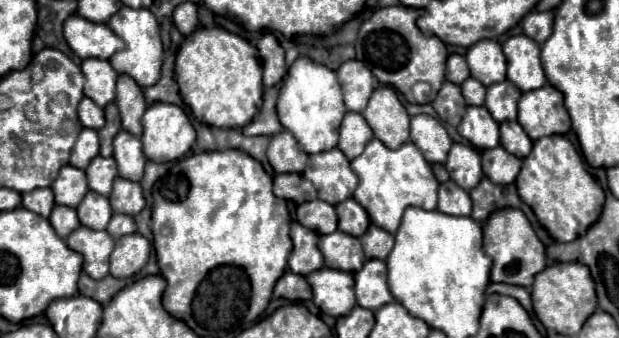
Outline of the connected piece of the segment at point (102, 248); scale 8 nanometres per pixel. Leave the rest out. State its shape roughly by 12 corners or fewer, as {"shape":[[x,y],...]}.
{"shape":[[80,226],[66,238],[84,256],[84,272],[108,274],[114,240],[108,232]]}

